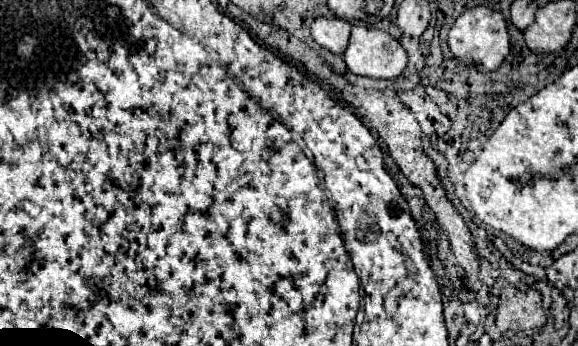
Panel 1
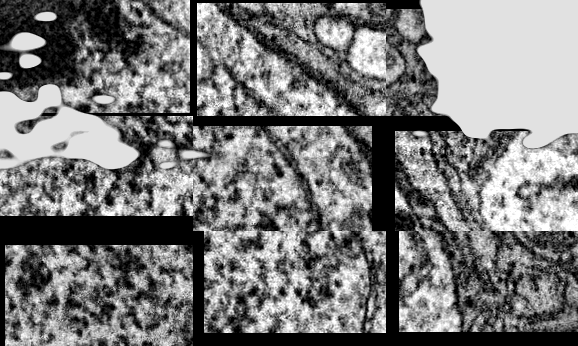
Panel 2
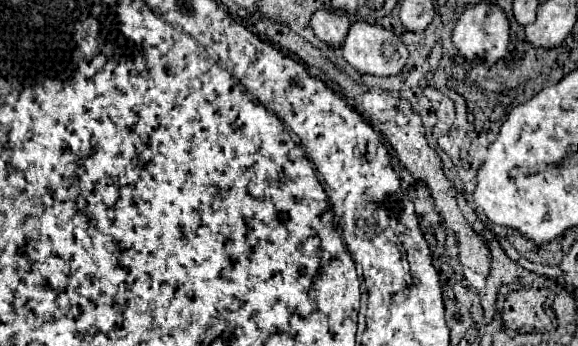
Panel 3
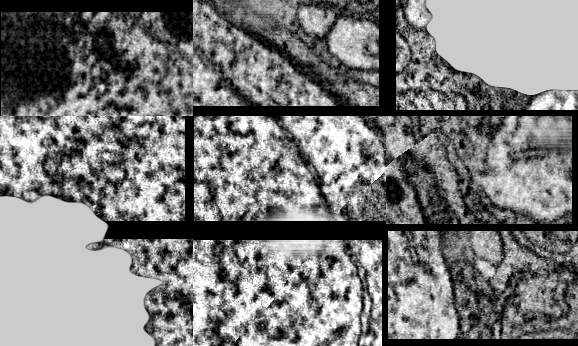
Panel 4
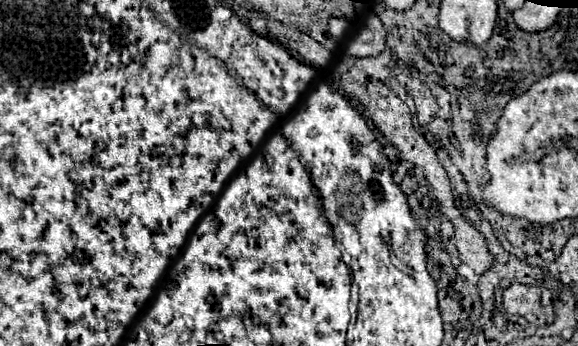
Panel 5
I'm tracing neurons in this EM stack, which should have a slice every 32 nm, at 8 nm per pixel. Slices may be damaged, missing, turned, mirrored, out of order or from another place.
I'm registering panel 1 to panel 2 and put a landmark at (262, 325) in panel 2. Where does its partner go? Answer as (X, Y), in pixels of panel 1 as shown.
(252, 338)

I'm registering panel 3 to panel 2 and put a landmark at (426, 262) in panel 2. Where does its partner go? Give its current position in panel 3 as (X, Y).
(413, 277)

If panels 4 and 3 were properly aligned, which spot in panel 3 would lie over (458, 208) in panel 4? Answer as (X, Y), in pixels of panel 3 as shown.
(458, 221)

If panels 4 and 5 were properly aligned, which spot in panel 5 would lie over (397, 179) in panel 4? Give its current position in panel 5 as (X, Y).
(383, 181)

